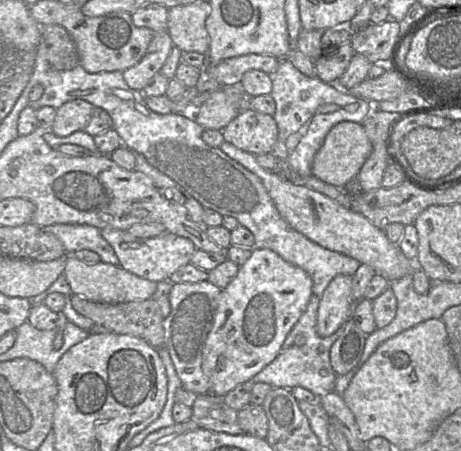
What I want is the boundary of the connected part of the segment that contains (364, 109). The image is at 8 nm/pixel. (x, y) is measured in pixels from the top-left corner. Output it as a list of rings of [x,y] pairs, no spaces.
[[[280,60],[276,71],[270,76],[273,84],[271,96],[276,105],[273,117],[278,128],[277,141],[271,153],[285,162],[293,172],[302,178],[312,175],[313,159],[322,146],[327,133],[334,125],[342,121],[362,123],[372,111],[371,108],[374,109],[373,103],[354,97],[337,84],[325,83],[317,76],[304,75],[289,60]]]

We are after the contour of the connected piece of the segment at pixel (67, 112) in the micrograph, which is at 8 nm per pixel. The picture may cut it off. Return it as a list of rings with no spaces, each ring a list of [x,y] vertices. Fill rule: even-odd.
[[[74,99],[56,109],[51,131],[61,137],[84,130],[89,123],[95,106],[86,100]]]

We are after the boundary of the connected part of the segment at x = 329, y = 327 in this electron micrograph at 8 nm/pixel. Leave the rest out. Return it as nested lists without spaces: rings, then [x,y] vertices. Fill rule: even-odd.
[[[339,274],[333,278],[320,298],[316,331],[320,337],[337,332],[352,317],[353,275]]]

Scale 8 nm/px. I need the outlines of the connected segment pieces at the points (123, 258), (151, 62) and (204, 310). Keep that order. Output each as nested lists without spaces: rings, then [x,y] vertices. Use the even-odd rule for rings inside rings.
[[[105,228],[101,230],[101,235],[112,246],[124,270],[156,283],[169,280],[174,272],[189,264],[197,249],[191,240],[169,232],[158,237],[141,239],[132,236],[127,230]]]
[[[167,31],[153,33],[152,40],[142,59],[134,66],[123,71],[127,85],[142,91],[147,82],[160,72],[174,44]]]
[[[209,281],[177,283],[169,294],[170,314],[164,318],[165,347],[183,388],[195,395],[210,393],[210,382],[202,369],[202,352],[214,323],[222,289]]]

